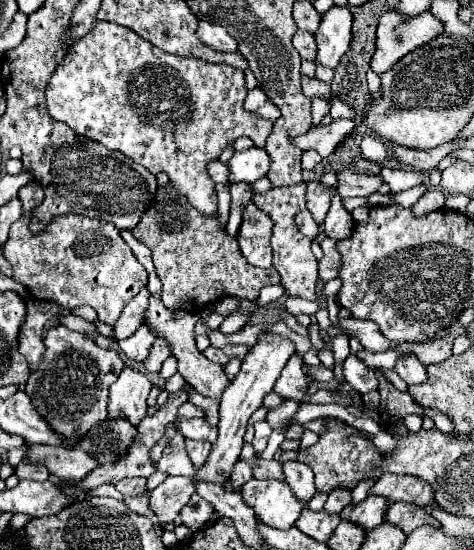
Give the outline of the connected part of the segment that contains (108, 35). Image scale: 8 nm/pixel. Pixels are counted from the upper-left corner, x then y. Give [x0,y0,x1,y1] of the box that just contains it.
[46,21,272,215]

